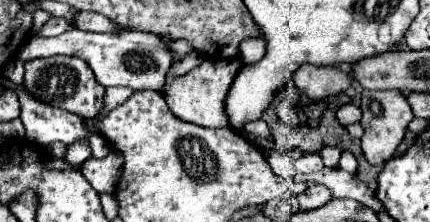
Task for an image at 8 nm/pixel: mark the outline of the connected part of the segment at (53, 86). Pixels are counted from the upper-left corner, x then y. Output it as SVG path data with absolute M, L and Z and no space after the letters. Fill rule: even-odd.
M48 56L48 58L30 60L26 64L24 88L32 96L38 96L38 100L52 104L56 108L68 110L72 114L78 114L86 120L100 114L104 106L104 86L96 82L92 68L88 68L84 60L72 58L72 56Z

